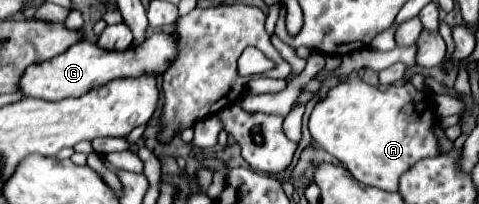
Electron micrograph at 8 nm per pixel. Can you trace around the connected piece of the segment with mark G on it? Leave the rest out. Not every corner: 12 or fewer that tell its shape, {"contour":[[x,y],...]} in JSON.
{"contour":[[173,34],[107,52],[77,42],[31,64],[19,92],[77,98],[115,78],[163,74]]}

